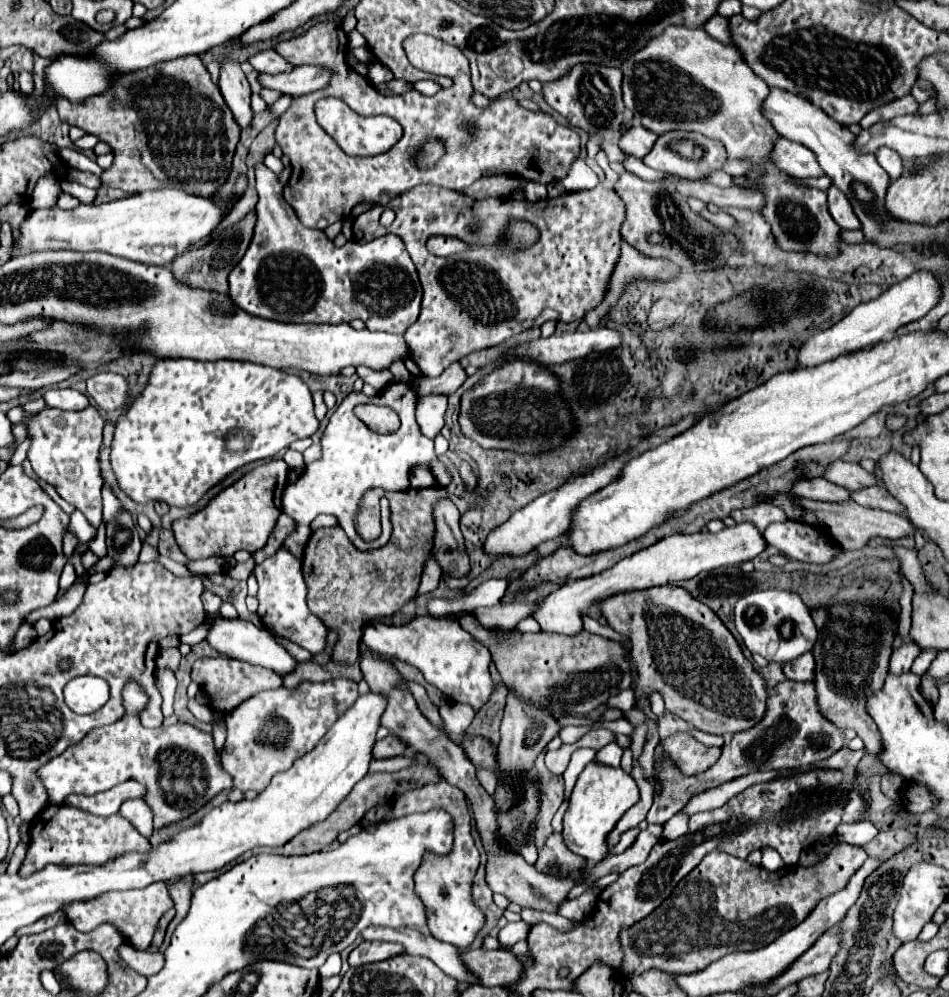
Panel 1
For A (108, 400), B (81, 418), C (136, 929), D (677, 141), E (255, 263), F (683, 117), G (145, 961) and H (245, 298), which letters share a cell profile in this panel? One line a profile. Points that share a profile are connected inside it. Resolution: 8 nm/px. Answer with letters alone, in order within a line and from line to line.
A
B
C
D
E H
F
G

